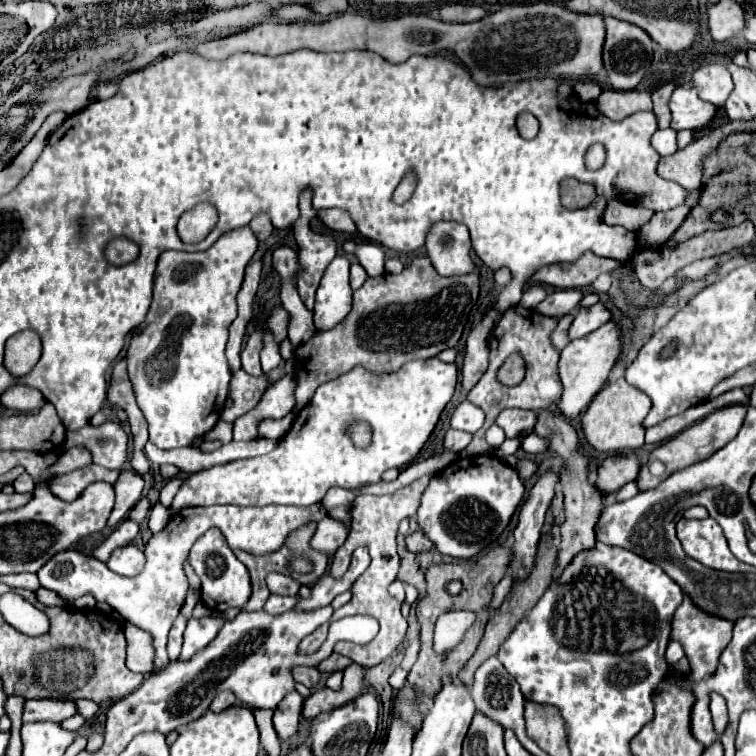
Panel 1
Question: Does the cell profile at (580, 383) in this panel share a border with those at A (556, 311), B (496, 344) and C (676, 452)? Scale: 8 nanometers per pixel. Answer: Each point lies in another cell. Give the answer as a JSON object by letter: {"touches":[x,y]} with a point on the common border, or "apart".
{"A":"apart","B":{"touches":[560,379]},"C":"apart"}

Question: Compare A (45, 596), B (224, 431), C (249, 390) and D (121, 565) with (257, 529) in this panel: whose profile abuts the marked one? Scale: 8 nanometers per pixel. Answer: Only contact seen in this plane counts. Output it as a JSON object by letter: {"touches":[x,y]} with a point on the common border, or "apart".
{"A":{"touches":[55,592]},"B":"apart","C":"apart","D":{"touches":[125,575]}}

